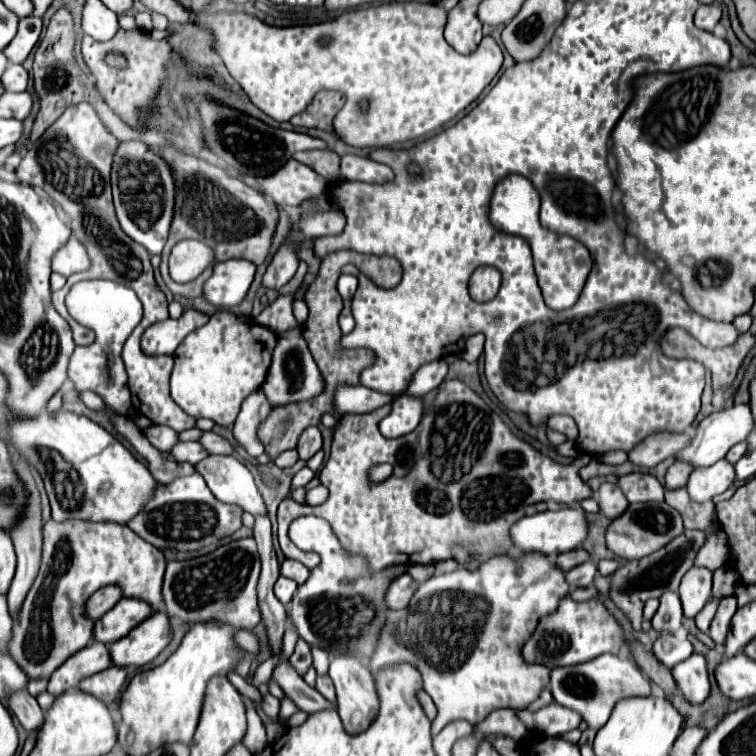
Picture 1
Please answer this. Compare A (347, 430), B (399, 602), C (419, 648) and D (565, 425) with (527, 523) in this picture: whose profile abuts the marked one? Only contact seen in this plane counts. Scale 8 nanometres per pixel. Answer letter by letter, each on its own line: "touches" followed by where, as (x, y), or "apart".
A: touches (510, 531)
B: apart
C: touches (535, 550)
D: apart

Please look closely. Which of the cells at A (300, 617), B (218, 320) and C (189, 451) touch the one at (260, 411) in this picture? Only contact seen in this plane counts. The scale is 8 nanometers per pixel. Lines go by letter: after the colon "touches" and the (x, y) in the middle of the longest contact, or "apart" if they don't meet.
A: apart
B: touches (241, 405)
C: apart

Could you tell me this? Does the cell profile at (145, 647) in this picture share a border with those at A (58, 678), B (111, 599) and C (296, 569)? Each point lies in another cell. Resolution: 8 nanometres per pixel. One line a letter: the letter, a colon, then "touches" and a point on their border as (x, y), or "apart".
A: touches (109, 654)
B: apart
C: apart

